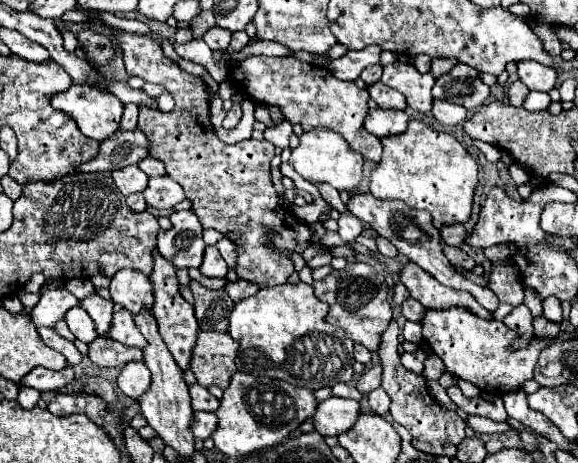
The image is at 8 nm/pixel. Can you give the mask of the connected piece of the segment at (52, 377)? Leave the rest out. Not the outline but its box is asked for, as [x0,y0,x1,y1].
[20,366,74,392]

